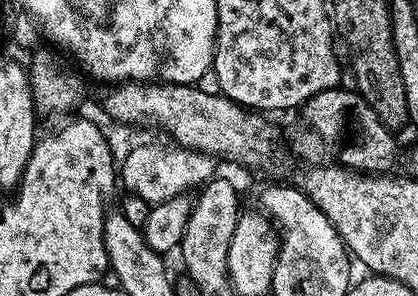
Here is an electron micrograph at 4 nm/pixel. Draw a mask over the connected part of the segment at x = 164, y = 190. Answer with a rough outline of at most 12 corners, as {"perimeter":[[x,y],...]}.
{"perimeter":[[136,146],[121,160],[126,191],[150,204],[213,178],[209,154]]}

